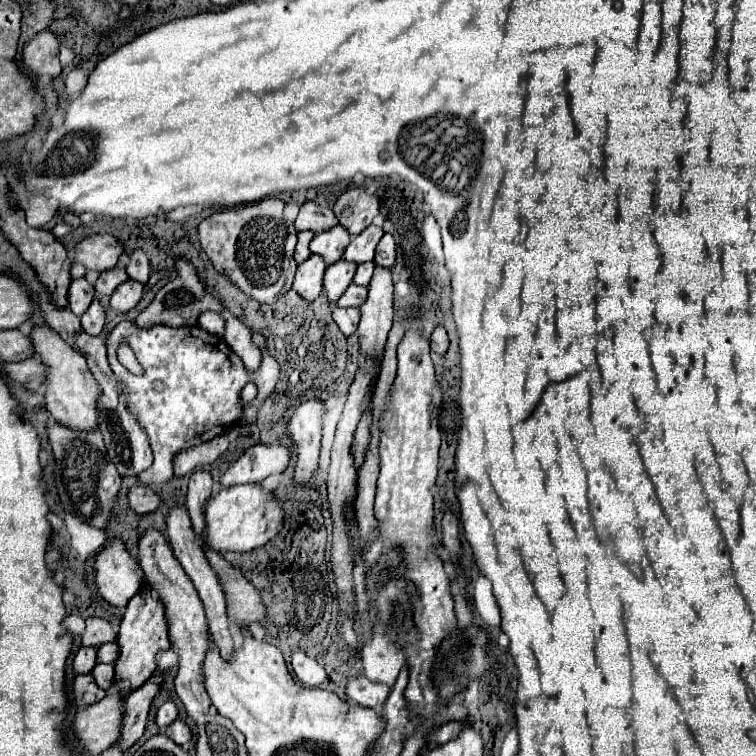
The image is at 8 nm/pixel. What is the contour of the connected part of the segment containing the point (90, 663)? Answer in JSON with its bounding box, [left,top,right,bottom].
[74,648,96,674]

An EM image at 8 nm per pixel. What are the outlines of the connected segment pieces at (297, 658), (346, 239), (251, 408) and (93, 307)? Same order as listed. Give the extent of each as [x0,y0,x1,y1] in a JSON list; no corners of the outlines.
[[292,652,326,686],[310,226,350,264],[106,320,280,484],[80,296,104,336]]

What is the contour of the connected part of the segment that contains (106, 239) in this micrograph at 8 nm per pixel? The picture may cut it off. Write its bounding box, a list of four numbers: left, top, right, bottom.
[74,234,124,272]

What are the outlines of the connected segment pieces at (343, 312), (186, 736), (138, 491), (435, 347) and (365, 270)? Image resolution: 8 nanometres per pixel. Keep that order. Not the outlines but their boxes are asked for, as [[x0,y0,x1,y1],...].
[[332,308,360,336],[166,720,190,744],[128,484,160,514],[430,326,448,354],[354,262,374,286]]

